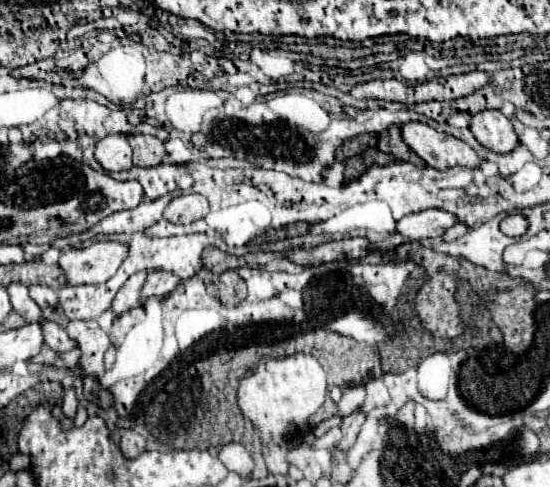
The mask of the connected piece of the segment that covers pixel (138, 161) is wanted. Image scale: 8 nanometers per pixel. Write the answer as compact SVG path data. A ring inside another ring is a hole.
M144 134L130 136L130 146L134 150L134 166L144 166L144 168L158 166L166 156L164 142L158 140L156 136L144 136Z

